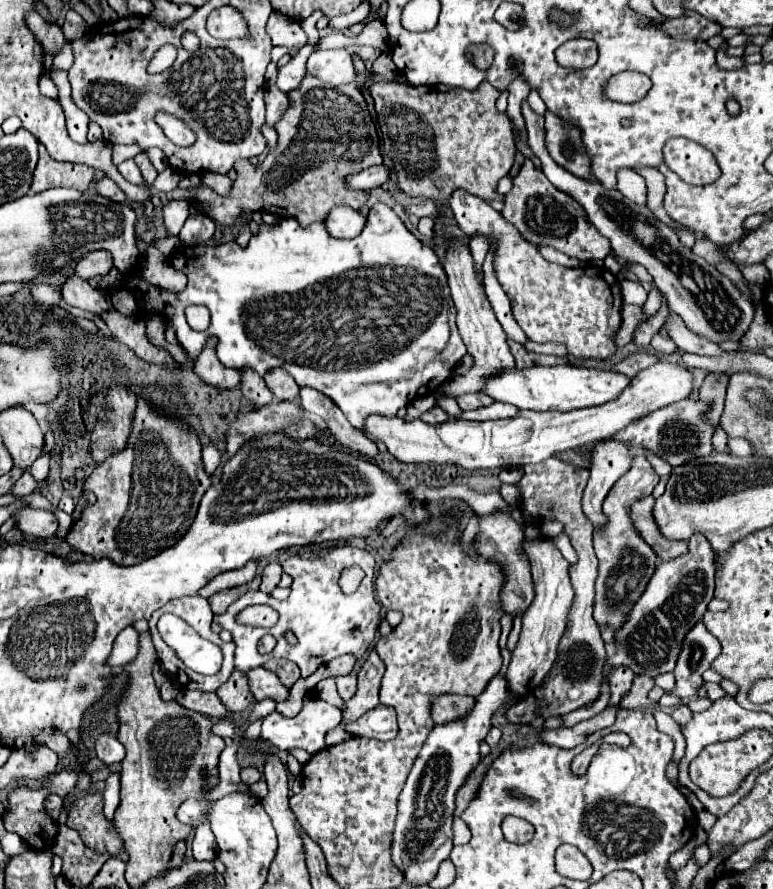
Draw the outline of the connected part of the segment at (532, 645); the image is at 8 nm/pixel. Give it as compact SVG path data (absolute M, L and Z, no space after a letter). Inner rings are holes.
M550 540L530 542L526 546L526 552L530 558L530 572L534 580L534 600L524 612L520 640L512 652L512 662L506 672L510 690L514 690L514 694L518 694L520 698L528 696L544 680L546 672L550 672L556 660L556 646L566 628L566 616L574 598L568 576L568 562Z

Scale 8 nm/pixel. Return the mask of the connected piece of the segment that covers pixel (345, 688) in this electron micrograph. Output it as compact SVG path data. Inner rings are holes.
M348 674L336 678L338 694L342 696L342 700L347 701L356 694L356 676Z

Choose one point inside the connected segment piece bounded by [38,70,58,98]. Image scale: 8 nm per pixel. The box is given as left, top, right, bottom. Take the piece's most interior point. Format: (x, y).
(47, 86)

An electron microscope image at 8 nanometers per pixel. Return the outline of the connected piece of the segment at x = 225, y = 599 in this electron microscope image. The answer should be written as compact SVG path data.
M256 576L256 578L254 578L252 582L248 582L248 584L242 584L242 586L236 586L236 588L228 588L228 590L222 590L222 592L210 596L208 602L210 602L210 606L212 606L212 612L214 612L214 614L224 614L234 600L238 600L238 598L240 598L242 594L246 594L248 590L258 590L258 586L260 586L260 576Z

